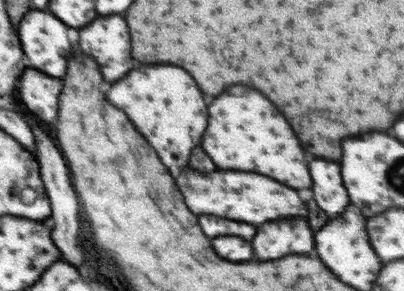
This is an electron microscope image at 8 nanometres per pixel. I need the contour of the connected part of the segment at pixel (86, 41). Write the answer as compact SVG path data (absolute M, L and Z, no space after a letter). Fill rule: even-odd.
M120 16L96 18L96 22L80 30L78 44L84 54L96 58L96 62L104 66L104 78L108 78L108 82L124 78L136 64L130 56L128 26Z

